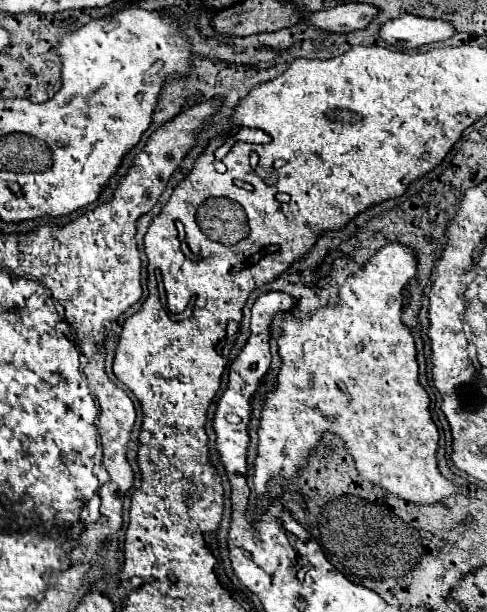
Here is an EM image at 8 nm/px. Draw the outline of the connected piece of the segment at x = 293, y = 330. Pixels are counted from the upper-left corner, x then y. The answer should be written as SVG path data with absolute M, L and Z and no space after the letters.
M388 243L374 255L360 275L346 281L332 307L318 309L308 321L298 321L294 315L284 319L284 337L278 341L282 369L276 389L266 395L258 429L260 443L254 467L254 487L258 495L266 491L270 479L278 475L294 475L298 467L306 463L306 455L310 455L310 449L318 443L324 431L334 431L344 439L346 449L354 457L356 469L364 479L402 499L414 503L436 503L458 491L458 487L438 471L438 429L428 411L430 399L418 383L414 339L400 319L404 307L402 289L414 275L414 253L400 243Z

